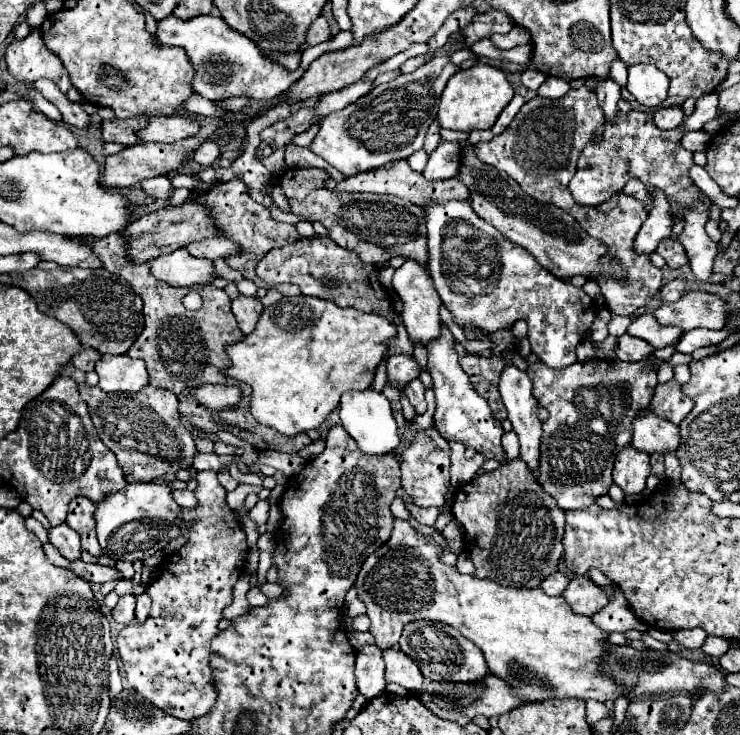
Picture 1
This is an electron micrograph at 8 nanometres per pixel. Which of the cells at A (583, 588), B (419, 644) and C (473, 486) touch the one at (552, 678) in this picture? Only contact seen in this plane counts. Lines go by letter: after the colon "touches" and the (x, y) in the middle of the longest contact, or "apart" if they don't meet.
A: touches (571, 608)
B: touches (451, 627)
C: touches (504, 585)

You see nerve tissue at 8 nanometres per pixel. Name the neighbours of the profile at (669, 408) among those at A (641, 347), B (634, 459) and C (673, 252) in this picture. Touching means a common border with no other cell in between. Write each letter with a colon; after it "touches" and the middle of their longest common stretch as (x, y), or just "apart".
A: apart
B: apart
C: apart

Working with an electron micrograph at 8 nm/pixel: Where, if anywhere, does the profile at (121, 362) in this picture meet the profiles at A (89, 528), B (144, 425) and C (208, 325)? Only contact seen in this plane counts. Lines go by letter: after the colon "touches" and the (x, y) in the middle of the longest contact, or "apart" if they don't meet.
A: apart
B: touches (120, 392)
C: touches (143, 361)

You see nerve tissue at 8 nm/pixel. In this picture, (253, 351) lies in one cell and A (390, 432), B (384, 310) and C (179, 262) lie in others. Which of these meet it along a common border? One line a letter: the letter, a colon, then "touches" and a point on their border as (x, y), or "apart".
A: touches (351, 390)
B: touches (361, 311)
C: apart

